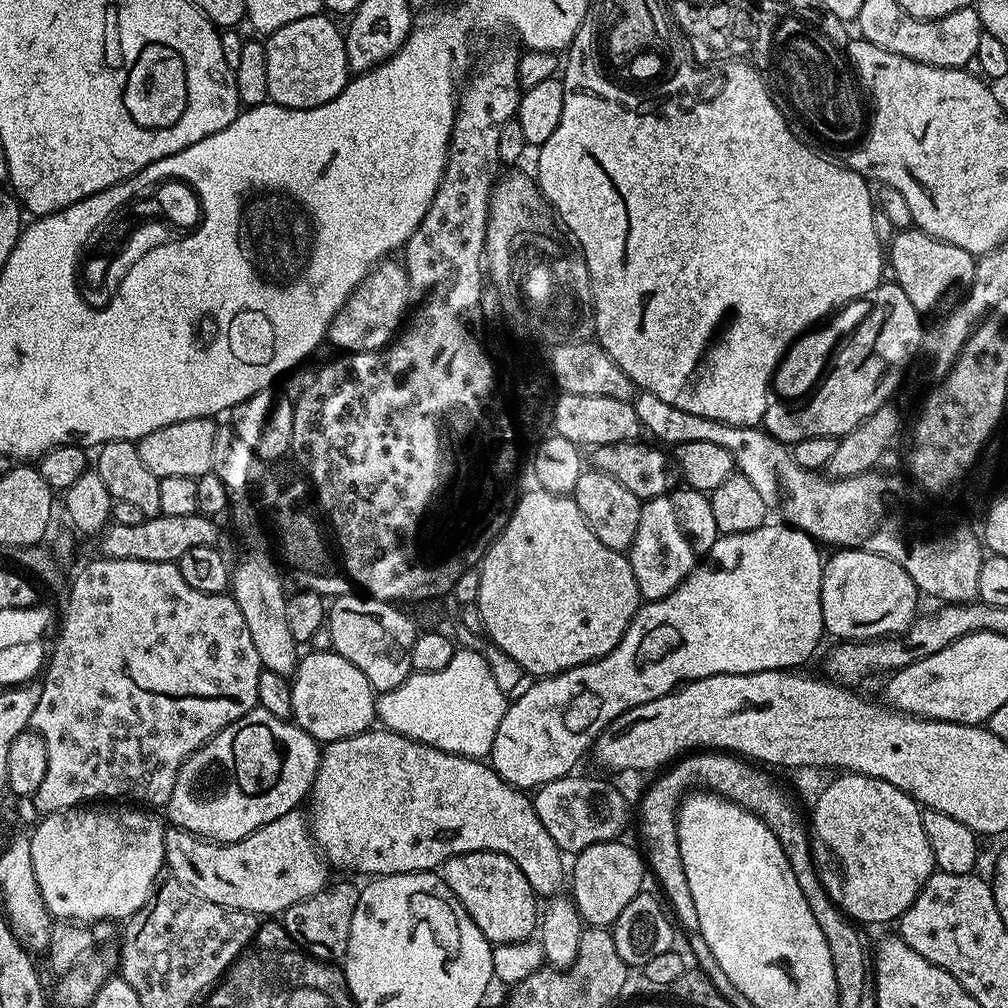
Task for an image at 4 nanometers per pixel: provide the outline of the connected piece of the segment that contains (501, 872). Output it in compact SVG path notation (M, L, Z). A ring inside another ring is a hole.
M467 852L451 856L442 865L446 886L462 902L466 914L474 918L474 926L493 946L529 939L538 928L538 897L532 891L526 874L506 854L497 852Z

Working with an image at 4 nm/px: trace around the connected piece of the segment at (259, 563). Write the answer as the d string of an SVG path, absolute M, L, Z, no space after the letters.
M255 555L244 556L237 564L231 565L230 595L236 601L238 610L242 610L242 618L246 618L246 630L250 630L250 638L258 649L261 669L291 677L298 663L298 641L294 634L290 634L290 626L286 622L288 596L284 592L279 574L276 573L277 565L272 557Z

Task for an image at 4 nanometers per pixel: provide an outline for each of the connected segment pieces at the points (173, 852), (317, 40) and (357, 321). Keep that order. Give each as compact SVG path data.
M300 810L266 822L266 826L233 844L217 844L184 828L169 827L164 834L164 863L171 876L202 898L210 898L223 908L255 912L260 918L283 914L294 902L318 894L330 880L329 865L318 851L309 821Z
M317 14L310 18L298 18L298 22L290 22L290 26L282 26L277 32L271 33L267 37L264 49L266 50L266 86L268 87L268 98L273 104L281 104L287 108L317 108L322 106L326 102L330 102L335 96L340 93L345 86L348 85L350 79L350 69L348 66L348 59L346 58L346 46L344 45L344 34L343 31L338 27L336 29L337 21L329 18L324 14Z
M385 258L372 268L363 282L346 298L328 326L327 343L345 353L377 352L396 339L410 312L412 288L403 263L396 258Z

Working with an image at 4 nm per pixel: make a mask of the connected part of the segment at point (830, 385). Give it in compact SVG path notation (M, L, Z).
M881 283L871 297L871 301L872 309L861 324L849 333L832 353L828 367L825 368L823 376L812 391L797 400L776 398L768 403L762 427L774 439L791 446L802 442L802 438L842 437L850 430L854 430L854 426L870 418L874 410L878 410L893 399L892 395L895 394L896 387L899 386L900 379L908 368L908 363L911 360L913 363L917 359L926 324L925 321L920 321L923 320L922 313L912 305L910 298L906 298L902 286L896 283Z

